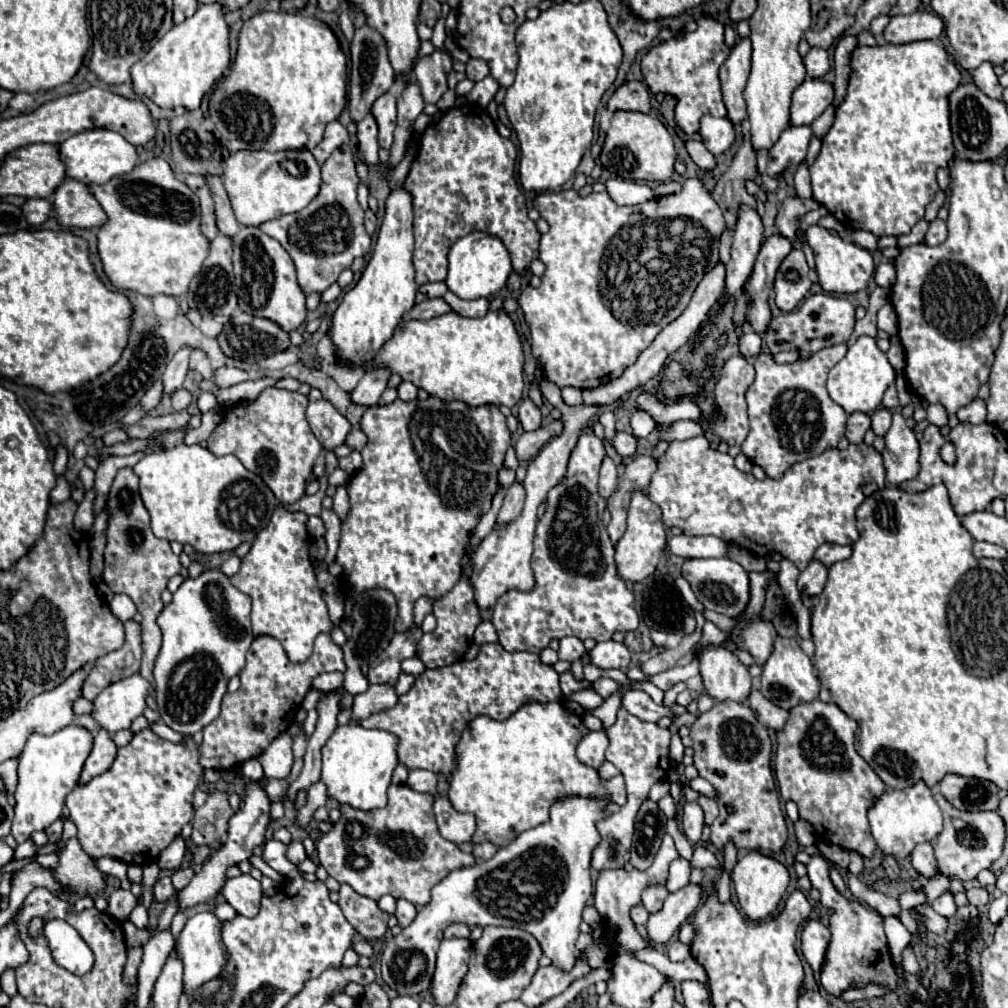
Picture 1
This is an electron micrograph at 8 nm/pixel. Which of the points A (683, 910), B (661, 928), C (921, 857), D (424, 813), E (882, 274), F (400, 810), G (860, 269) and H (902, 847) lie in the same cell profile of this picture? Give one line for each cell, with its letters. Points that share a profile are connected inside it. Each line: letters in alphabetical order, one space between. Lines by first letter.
A B
C
D F
E
G
H

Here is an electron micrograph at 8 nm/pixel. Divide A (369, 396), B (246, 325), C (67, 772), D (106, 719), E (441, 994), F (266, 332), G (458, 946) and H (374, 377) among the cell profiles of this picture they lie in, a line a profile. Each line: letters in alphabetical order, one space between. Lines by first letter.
A H
B F
C
D
E G

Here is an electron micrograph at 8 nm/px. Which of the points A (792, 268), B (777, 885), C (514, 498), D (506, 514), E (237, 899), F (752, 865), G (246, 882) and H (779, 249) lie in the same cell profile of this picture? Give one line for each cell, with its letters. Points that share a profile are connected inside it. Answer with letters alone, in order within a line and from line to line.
A
B F
C D
E G
H

